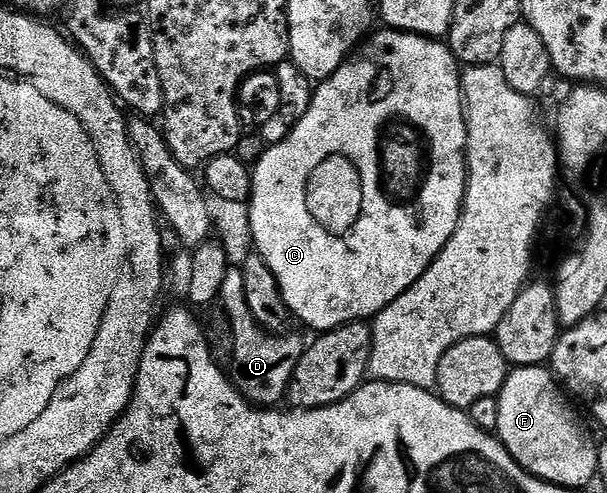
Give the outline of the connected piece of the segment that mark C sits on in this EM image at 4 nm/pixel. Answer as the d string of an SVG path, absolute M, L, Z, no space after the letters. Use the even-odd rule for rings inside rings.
M381 29L371 39L356 52L355 57L346 61L336 73L314 90L307 113L294 125L292 133L283 141L266 146L257 168L253 167L251 171L253 196L248 197L247 204L253 234L252 250L261 256L267 269L275 273L275 281L279 285L283 301L289 307L290 316L294 320L302 319L307 326L314 327L314 332L317 333L333 331L344 323L372 320L408 287L415 285L415 281L423 277L437 254L445 248L447 241L451 241L457 222L461 220L461 209L465 205L469 134L465 128L466 105L462 98L463 77L460 71L462 68L456 54L436 38L410 35L407 31Z

